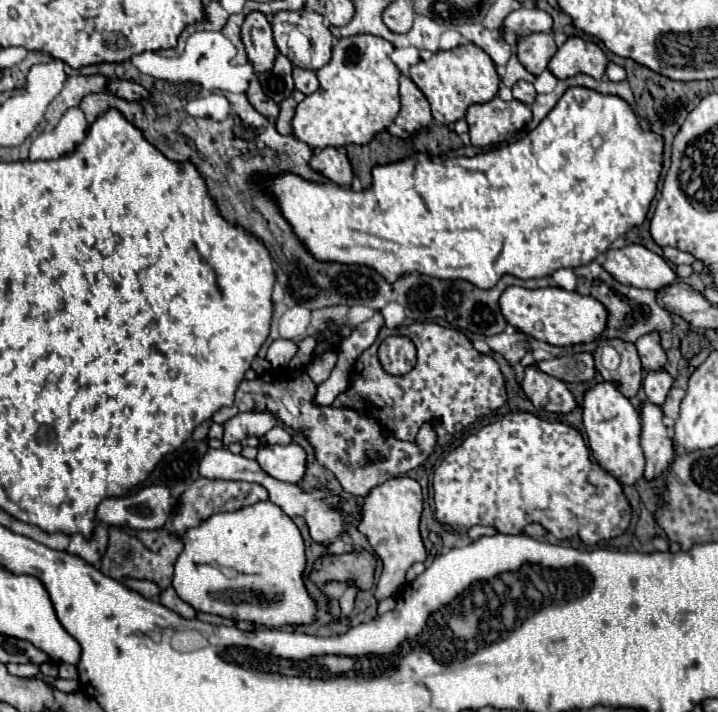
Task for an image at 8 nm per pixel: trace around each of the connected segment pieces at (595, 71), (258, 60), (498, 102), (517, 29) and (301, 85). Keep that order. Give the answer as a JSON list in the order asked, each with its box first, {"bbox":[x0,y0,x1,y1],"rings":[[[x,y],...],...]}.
[{"bbox":[548,37,608,81],"rings":[[[570,37],[550,59],[548,69],[556,73],[558,79],[568,79],[576,73],[584,73],[600,81],[606,71],[606,65],[608,59],[596,43],[584,41],[580,37]]]},{"bbox":[242,11,278,73],"rings":[[[260,11],[248,13],[242,25],[242,43],[246,47],[250,63],[254,65],[254,71],[262,73],[272,69],[278,49],[272,39],[272,29],[264,13]]]},{"bbox":[466,97,532,147],"rings":[[[494,97],[488,103],[472,105],[466,113],[470,125],[472,145],[484,147],[494,143],[512,141],[514,135],[532,119],[530,107],[512,99],[510,103]]]},{"bbox":[502,5,552,37],"rings":[[[530,5],[512,11],[502,23],[502,33],[512,31],[516,37],[524,37],[528,33],[548,33],[550,29],[552,29],[552,17],[546,11]]]},{"bbox":[292,67,318,95],"rings":[[[294,67],[292,69],[292,79],[294,79],[294,87],[298,91],[302,91],[304,95],[310,95],[318,89],[318,79],[314,75],[314,71],[302,69],[302,67]]]}]

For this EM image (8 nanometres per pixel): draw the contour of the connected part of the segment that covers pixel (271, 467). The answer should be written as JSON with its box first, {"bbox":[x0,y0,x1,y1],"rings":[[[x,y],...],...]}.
{"bbox":[256,445,306,483],"rings":[[[266,445],[258,449],[256,461],[274,479],[298,483],[306,473],[306,451],[296,445]]]}

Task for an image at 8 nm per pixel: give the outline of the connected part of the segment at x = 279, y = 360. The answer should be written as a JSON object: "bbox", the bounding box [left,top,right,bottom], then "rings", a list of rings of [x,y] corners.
{"bbox":[266,339,298,369],"rings":[[[278,339],[270,345],[270,349],[266,353],[266,359],[272,363],[274,369],[286,369],[296,353],[298,353],[298,343],[296,341]]]}

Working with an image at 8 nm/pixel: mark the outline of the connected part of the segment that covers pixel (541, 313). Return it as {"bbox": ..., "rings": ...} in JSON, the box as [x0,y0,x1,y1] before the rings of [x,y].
{"bbox":[500,287,608,347],"rings":[[[508,287],[500,297],[500,307],[506,321],[514,325],[518,331],[558,347],[596,341],[604,333],[604,321],[608,321],[608,309],[604,309],[600,301],[560,287],[546,287],[546,289]]]}

